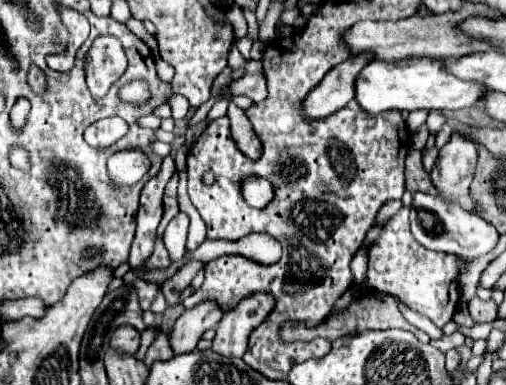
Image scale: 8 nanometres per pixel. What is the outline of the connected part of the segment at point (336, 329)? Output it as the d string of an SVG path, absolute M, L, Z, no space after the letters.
M370 289L370 291L364 291L360 297L356 297L342 313L330 313L316 327L306 327L306 325L298 325L298 323L286 321L284 323L284 341L288 341L288 343L292 343L292 341L312 341L314 337L324 337L328 341L334 341L334 339L338 339L338 337L342 337L346 333L354 333L354 331L362 331L362 329L408 329L408 331L412 331L424 343L428 343L431 340L424 331L416 329L414 325L410 325L402 317L402 313L398 309L398 301L396 301L394 295Z

